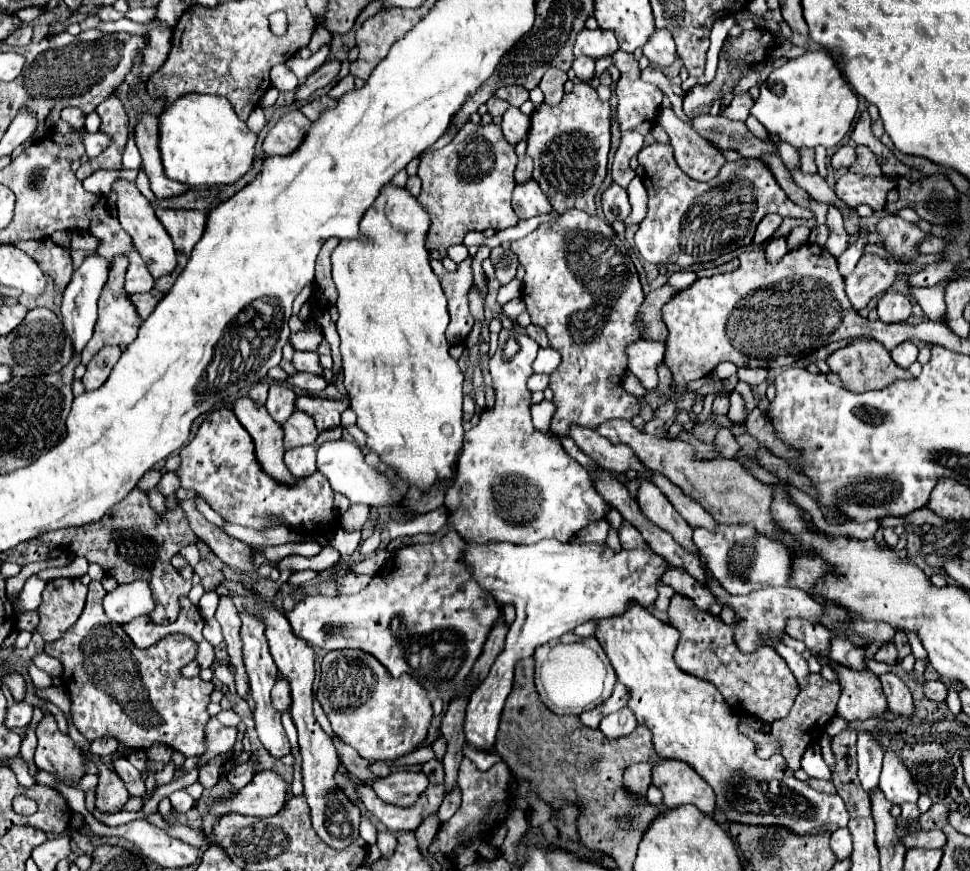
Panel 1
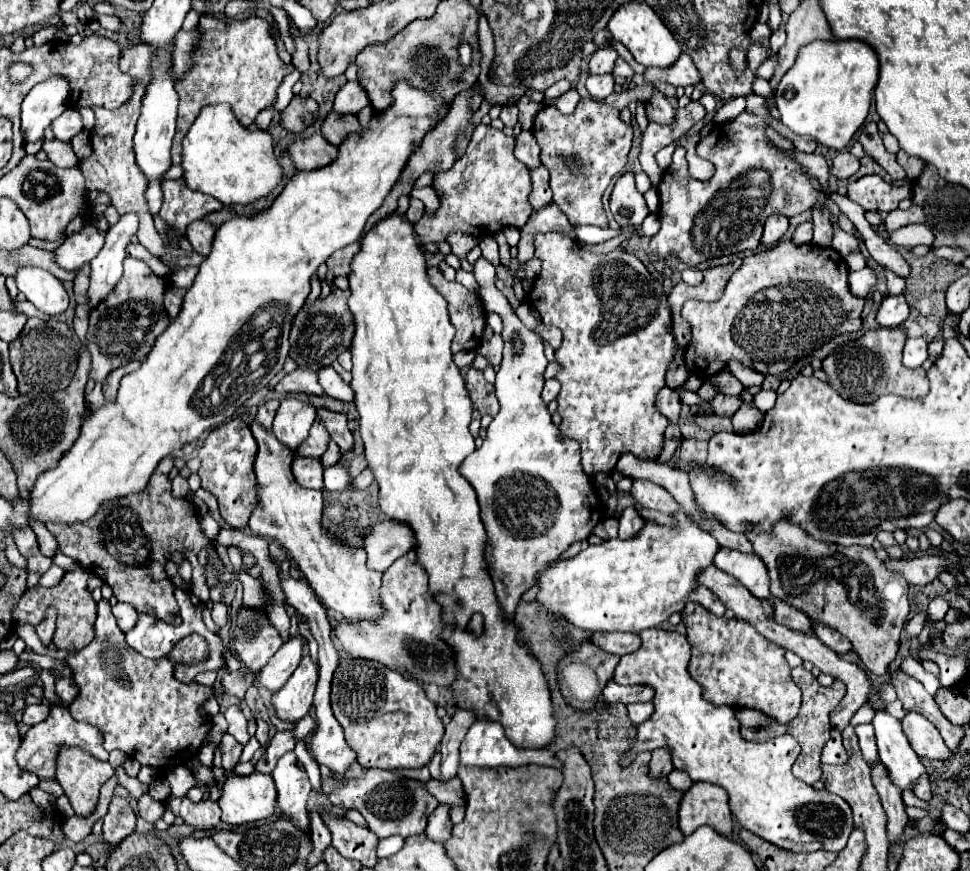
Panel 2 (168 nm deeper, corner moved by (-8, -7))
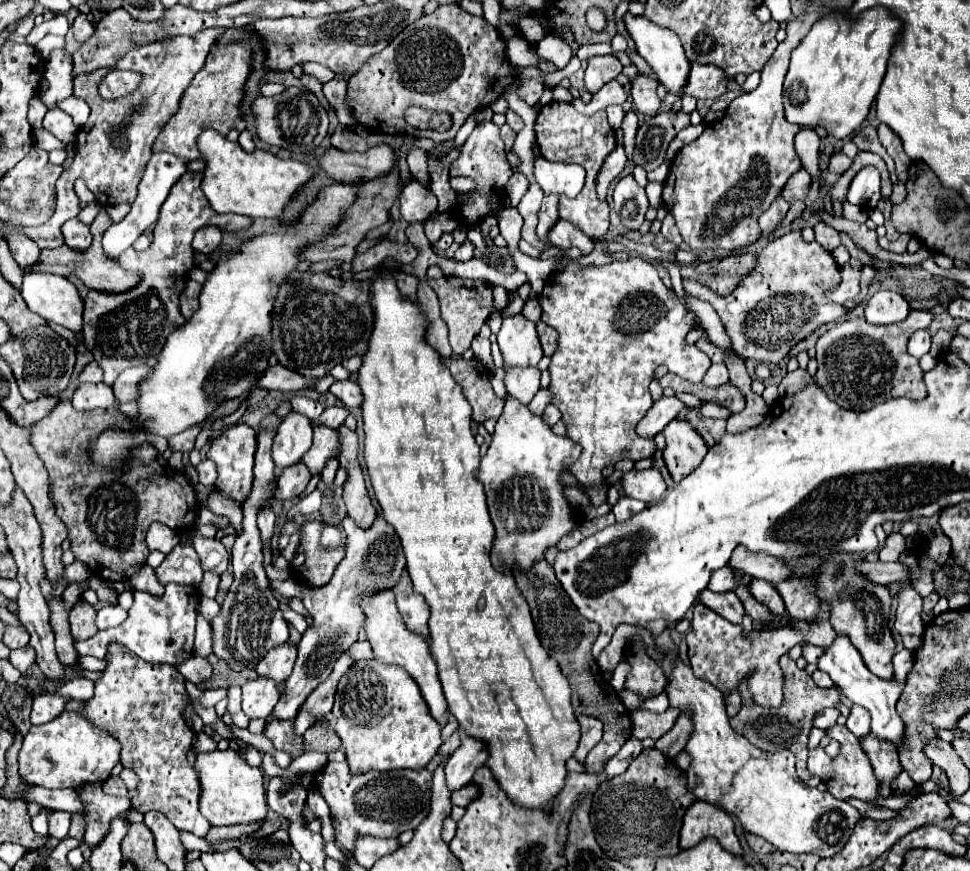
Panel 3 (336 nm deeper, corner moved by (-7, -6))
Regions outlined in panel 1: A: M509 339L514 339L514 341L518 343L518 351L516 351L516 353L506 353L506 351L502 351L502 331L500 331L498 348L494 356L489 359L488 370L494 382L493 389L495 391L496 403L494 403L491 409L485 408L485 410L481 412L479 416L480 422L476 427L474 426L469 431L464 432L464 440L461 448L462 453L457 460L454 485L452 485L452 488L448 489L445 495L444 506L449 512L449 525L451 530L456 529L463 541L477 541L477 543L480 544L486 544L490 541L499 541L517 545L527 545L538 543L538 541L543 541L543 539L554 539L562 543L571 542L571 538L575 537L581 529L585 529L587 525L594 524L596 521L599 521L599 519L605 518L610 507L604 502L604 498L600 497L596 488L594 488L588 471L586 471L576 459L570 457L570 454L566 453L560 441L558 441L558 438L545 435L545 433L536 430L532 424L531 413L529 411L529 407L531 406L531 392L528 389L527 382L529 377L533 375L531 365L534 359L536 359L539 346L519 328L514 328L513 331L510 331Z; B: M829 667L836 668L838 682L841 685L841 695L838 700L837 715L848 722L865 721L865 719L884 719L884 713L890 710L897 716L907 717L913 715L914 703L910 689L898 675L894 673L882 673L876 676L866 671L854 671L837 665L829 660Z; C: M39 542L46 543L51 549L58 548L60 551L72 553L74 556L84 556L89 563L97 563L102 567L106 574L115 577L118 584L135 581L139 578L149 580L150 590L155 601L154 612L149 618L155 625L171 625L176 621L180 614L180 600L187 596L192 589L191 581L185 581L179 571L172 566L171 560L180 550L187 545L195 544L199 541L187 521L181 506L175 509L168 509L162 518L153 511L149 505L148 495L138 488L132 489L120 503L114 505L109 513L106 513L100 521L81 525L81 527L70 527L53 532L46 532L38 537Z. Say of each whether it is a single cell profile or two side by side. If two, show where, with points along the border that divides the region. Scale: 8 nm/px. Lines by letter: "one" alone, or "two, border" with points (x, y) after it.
A: one
B: two, border (877, 676), (883, 693), (889, 709)
C: one

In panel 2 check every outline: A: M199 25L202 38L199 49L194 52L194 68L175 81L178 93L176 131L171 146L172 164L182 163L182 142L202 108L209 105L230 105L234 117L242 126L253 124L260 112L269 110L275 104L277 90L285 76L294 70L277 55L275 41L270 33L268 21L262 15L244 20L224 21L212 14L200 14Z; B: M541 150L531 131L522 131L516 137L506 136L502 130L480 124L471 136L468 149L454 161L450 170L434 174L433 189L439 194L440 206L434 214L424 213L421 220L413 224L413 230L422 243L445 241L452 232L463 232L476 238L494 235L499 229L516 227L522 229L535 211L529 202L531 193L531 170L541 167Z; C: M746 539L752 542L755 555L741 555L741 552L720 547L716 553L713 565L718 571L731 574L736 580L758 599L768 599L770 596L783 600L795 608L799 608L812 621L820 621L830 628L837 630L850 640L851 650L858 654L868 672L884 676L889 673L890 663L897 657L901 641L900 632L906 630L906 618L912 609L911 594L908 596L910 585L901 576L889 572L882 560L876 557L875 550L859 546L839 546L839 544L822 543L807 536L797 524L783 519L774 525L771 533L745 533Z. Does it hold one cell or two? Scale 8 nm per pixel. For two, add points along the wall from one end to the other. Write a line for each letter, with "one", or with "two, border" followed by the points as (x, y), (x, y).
A: one
B: two, border (515, 137), (514, 154), (529, 171)
C: two, border (755, 555), (760, 558), (765, 566), (766, 574), (769, 578), (768, 591), (770, 595)

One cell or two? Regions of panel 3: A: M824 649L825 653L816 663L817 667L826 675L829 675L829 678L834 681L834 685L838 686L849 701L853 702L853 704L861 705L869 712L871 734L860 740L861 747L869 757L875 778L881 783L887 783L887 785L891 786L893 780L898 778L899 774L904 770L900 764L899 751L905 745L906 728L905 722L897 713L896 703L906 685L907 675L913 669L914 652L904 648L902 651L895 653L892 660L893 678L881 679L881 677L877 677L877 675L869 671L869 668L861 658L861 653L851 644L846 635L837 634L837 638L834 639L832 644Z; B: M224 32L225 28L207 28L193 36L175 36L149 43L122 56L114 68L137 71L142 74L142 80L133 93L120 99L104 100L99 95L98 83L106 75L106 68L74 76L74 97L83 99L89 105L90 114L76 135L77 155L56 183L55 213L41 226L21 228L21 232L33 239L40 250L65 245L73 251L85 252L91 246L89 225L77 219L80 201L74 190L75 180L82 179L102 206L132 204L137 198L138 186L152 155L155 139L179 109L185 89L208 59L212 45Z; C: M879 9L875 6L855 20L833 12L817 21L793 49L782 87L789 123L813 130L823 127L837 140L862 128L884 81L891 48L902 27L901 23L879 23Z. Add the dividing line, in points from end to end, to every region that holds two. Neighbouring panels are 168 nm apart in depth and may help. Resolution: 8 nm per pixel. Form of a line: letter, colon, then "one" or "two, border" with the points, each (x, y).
A: two, border (871, 734), (881, 740), (887, 740), (898, 751)
B: two, border (76, 218), (69, 218), (60, 227), (64, 244)
C: one

